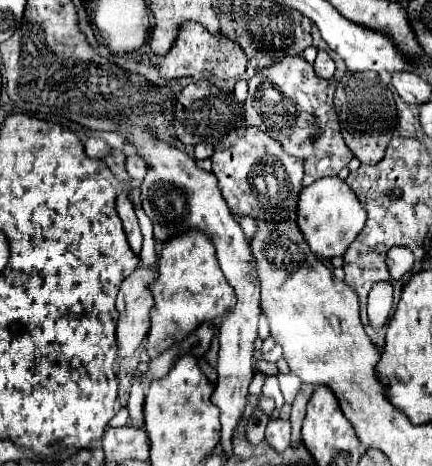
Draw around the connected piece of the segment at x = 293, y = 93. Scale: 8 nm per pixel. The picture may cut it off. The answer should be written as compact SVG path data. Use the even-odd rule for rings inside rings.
M285 56L283 60L261 68L249 80L245 124L267 130L283 144L287 154L305 160L303 186L309 186L323 176L337 176L339 170L345 168L353 158L343 140L341 124L335 112L335 86L337 82L333 78L319 78L313 70L313 64L309 64L303 56Z

